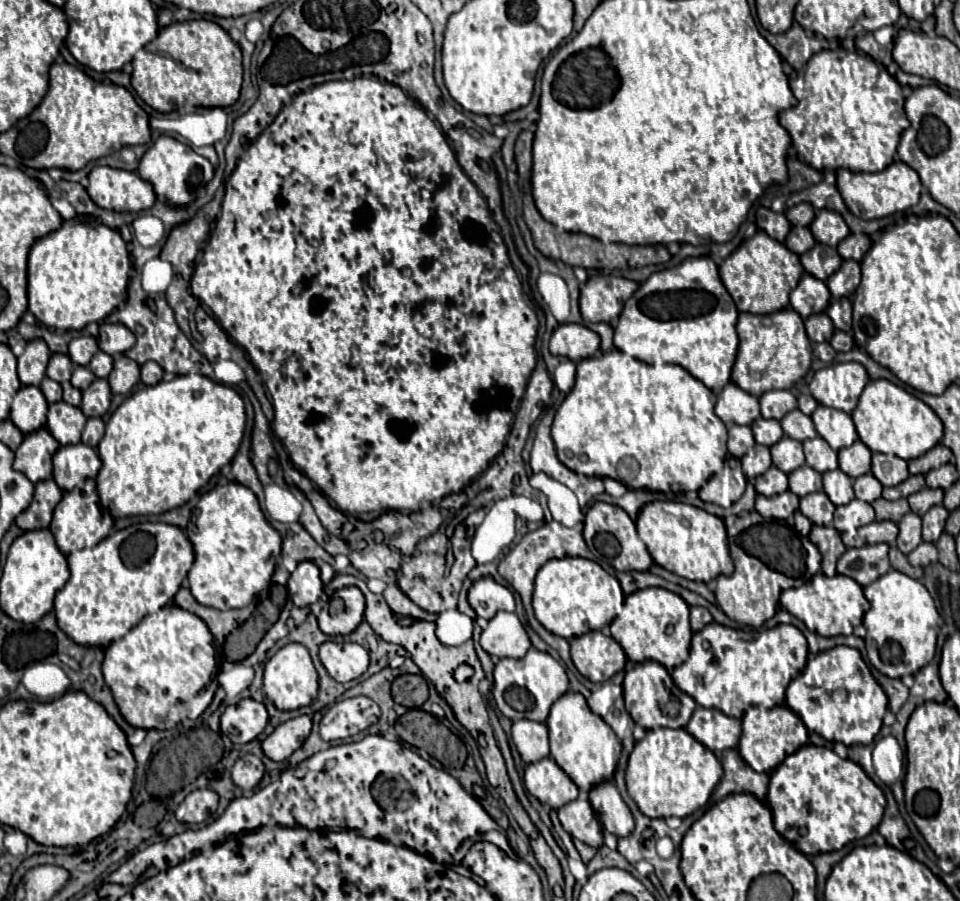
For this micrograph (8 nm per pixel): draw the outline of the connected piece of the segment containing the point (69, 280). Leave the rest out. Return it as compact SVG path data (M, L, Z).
M79 219L63 221L63 225L49 235L37 239L29 251L27 263L27 293L29 293L29 311L37 317L39 323L55 329L83 329L87 323L105 319L127 295L127 283L131 273L131 257L127 243L123 241L117 229L107 225L89 225Z

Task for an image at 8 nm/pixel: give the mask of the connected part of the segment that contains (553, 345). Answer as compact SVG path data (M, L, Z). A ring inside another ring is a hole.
M563 323L553 331L549 349L553 355L563 355L571 361L581 361L585 357L595 355L595 351L599 349L599 335L587 329L585 325Z

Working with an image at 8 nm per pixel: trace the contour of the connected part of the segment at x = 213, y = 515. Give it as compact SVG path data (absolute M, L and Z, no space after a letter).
M229 483L201 495L185 531L195 549L189 589L201 605L223 609L225 601L229 609L239 609L255 597L267 595L275 561L281 553L281 535L269 525L249 487Z

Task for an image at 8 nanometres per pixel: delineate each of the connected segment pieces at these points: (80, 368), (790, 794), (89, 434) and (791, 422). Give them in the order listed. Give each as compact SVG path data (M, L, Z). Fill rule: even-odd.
M77 365L75 369L73 369L73 377L71 377L71 383L77 387L77 389L87 389L89 385L91 385L91 381L95 379L95 375L91 373L91 369L89 367L85 367L85 365Z
M805 745L803 749L797 749L787 757L771 775L767 803L773 813L773 825L775 829L801 853L815 855L815 853L827 853L837 851L849 841L867 837L873 829L877 829L883 809L885 809L885 795L883 791L865 775L865 771L849 761L841 759L835 751L815 745Z
M91 417L91 419L87 419L87 425L83 429L83 439L81 441L85 445L89 445L89 447L97 447L97 443L103 437L103 433L105 433L103 419L101 417Z
M793 409L791 413L787 413L781 419L781 427L785 431L785 435L789 435L795 441L805 441L805 439L813 439L817 435L815 425L811 421L809 415L799 413L799 409Z

